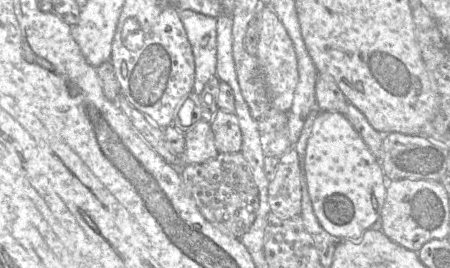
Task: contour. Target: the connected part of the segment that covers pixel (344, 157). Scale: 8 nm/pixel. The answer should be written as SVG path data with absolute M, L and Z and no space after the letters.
M319 111L307 141L304 174L315 216L332 236L359 238L380 217L387 178L380 161L344 114Z

